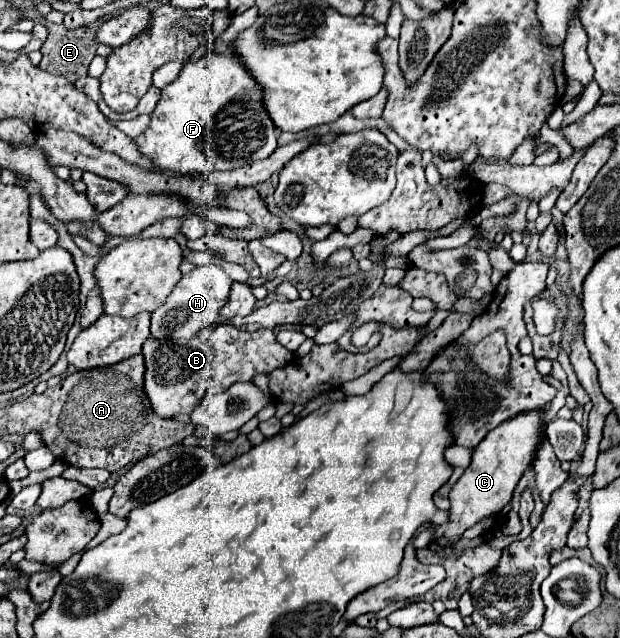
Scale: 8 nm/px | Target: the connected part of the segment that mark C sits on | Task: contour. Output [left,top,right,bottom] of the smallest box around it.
[433,410,543,546]

